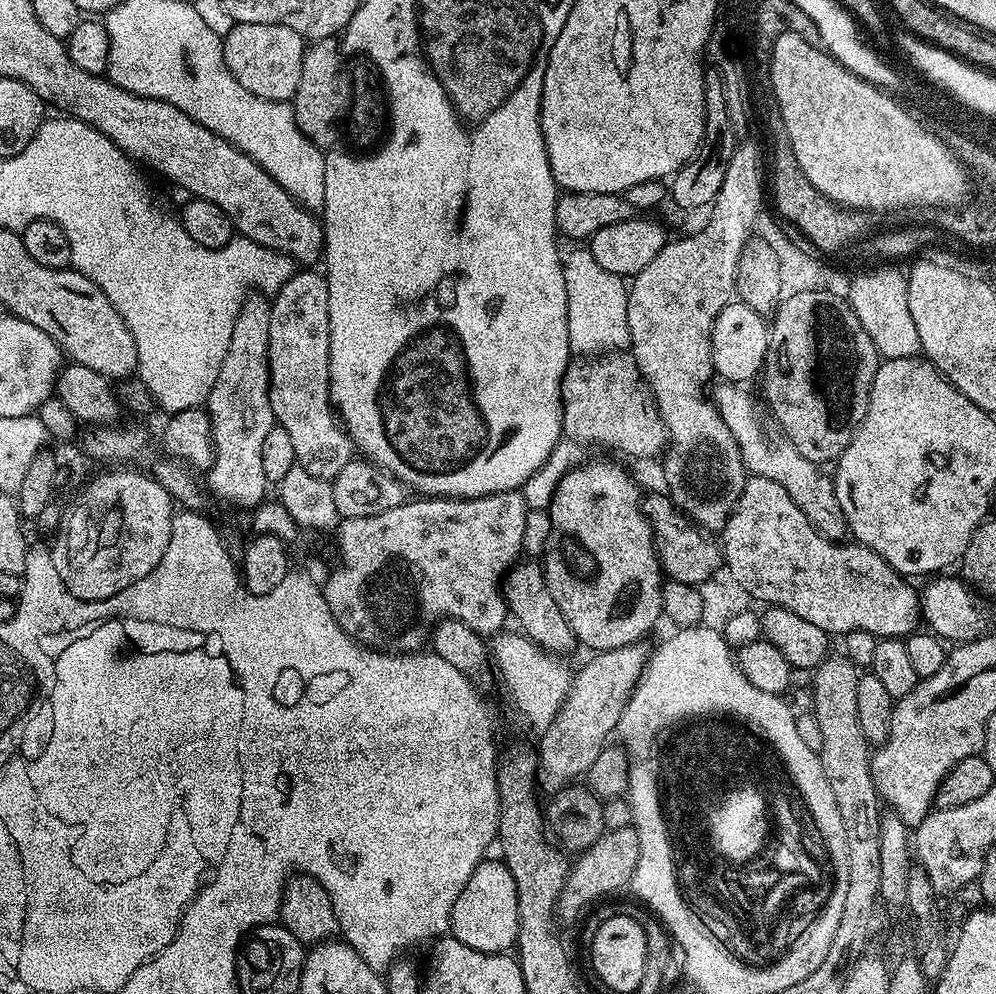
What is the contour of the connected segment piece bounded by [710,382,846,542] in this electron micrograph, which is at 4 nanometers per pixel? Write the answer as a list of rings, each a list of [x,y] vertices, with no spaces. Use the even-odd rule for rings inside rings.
[[[720,382],[717,385],[716,389],[715,387],[711,389],[711,399],[726,424],[730,426],[730,432],[734,434],[742,450],[744,466],[749,473],[778,482],[782,490],[786,490],[786,494],[794,498],[794,506],[798,506],[798,510],[806,514],[806,518],[827,540],[843,541],[846,536],[846,525],[842,506],[838,506],[835,479],[829,473],[827,476],[821,465],[810,458],[802,458],[802,454],[798,454],[798,450],[788,439],[772,441],[764,433],[764,424],[756,413],[756,400],[744,389],[747,387],[736,382]]]

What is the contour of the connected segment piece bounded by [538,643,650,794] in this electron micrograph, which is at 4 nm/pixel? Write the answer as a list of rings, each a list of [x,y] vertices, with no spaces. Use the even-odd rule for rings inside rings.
[[[643,643],[622,646],[618,650],[606,650],[597,652],[580,668],[580,673],[573,675],[570,680],[568,696],[562,702],[556,716],[547,721],[548,729],[540,736],[538,743],[538,784],[548,794],[555,794],[567,788],[569,784],[577,781],[587,773],[590,766],[594,766],[594,758],[609,743],[608,735],[617,731],[620,718],[624,715],[624,708],[636,689],[636,683],[644,672],[644,666],[648,662],[649,649],[644,649]]]

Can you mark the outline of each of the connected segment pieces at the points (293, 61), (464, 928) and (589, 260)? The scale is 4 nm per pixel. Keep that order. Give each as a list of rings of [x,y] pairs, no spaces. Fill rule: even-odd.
[[[250,22],[249,24],[235,23],[222,39],[224,58],[230,74],[251,94],[256,94],[258,98],[262,99],[287,102],[295,97],[298,90],[298,82],[302,78],[302,62],[304,61],[304,50],[306,47],[306,41],[303,36],[299,36],[297,32],[290,30],[290,26]]]
[[[481,860],[470,882],[466,882],[462,894],[458,894],[458,902],[454,902],[452,911],[450,935],[474,950],[507,953],[520,935],[518,890],[516,879],[507,864],[496,860]]]
[[[587,247],[573,248],[576,249],[569,256],[567,253],[562,260],[566,278],[569,349],[580,358],[627,349],[630,344],[630,326],[626,318],[628,284],[625,277],[610,274],[610,270],[598,266],[598,258],[594,258],[594,254]]]

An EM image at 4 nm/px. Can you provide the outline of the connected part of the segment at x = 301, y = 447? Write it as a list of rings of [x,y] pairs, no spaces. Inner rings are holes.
[[[300,271],[281,286],[271,301],[268,369],[272,382],[268,385],[268,393],[276,424],[290,434],[296,463],[310,470],[310,474],[331,480],[338,470],[342,470],[342,466],[353,460],[354,445],[344,431],[328,395],[328,281],[319,271]]]

